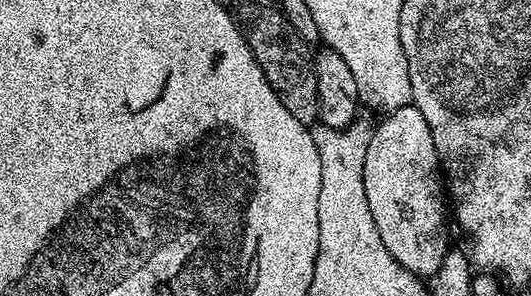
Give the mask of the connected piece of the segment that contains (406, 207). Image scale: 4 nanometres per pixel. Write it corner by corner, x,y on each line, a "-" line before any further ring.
412,104
390,110
385,118
373,127
371,144
367,144
367,160
363,160
363,192
367,192
367,208
375,216
375,228
379,228
379,240
391,252
391,256
407,272
422,280
432,279
439,272
443,260
450,252
449,230
445,227
447,194
443,189
443,174
439,169
435,140
431,140
431,124
423,120
423,112

